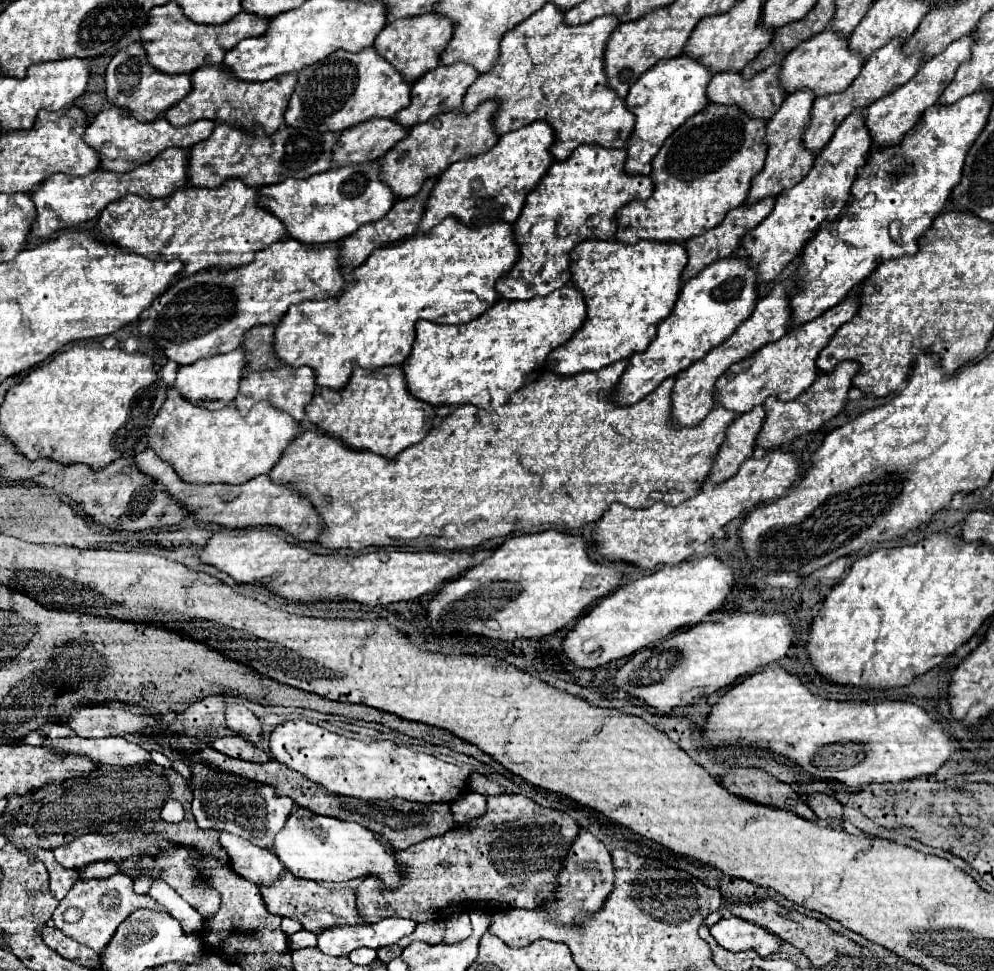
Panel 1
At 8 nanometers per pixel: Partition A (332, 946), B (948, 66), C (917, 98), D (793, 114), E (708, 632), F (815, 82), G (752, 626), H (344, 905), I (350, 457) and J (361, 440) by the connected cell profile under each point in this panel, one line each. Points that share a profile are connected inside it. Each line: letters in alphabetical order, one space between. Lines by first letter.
A
B C
D
E G
F
H
I
J

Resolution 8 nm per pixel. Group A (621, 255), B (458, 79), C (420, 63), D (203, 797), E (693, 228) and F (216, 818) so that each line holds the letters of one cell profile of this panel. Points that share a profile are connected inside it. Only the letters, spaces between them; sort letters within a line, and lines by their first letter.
A
B
C
D F
E

